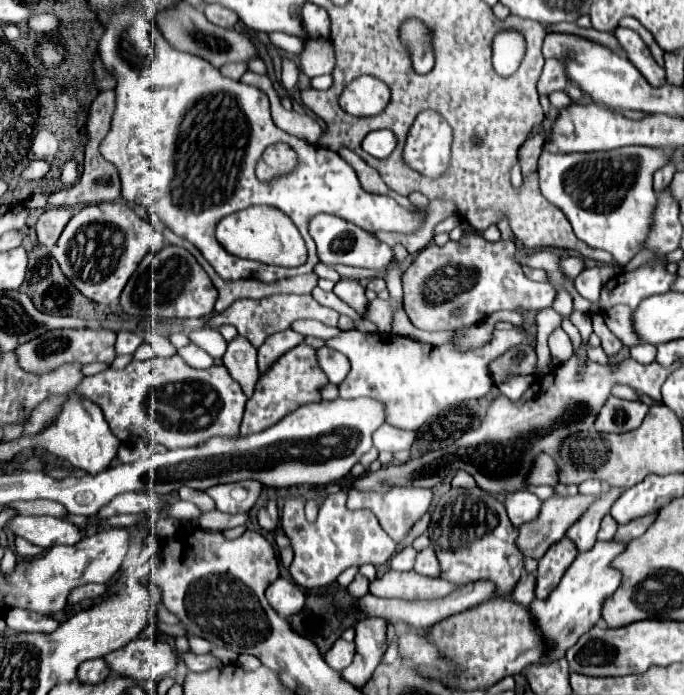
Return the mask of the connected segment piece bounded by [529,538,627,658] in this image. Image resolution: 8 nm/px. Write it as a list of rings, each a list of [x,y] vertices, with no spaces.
[[[613,538],[607,542],[597,542],[593,550],[585,554],[577,554],[553,594],[549,594],[549,598],[545,600],[533,600],[529,604],[529,610],[535,614],[539,630],[549,640],[549,644],[553,644],[549,658],[565,656],[565,650],[571,648],[585,630],[599,622],[605,600],[611,598],[621,584],[623,574],[611,562],[625,550],[625,546],[625,540]]]

